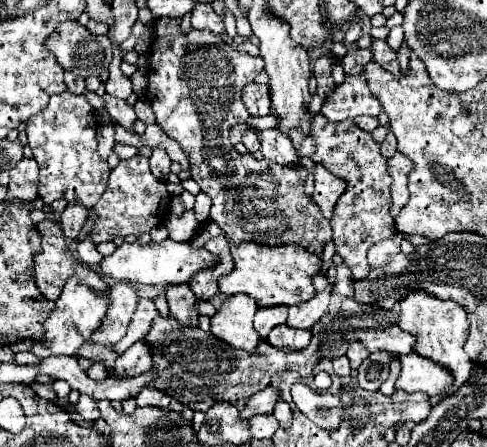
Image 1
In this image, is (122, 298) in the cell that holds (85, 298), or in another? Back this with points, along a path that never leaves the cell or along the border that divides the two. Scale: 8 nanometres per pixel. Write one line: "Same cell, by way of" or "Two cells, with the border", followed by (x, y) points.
Two cells, with the border (90, 340), (91, 335), (101, 326), (101, 323), (103, 322), (103, 319), (105, 318), (107, 311), (109, 310), (111, 296), (110, 292), (108, 291)

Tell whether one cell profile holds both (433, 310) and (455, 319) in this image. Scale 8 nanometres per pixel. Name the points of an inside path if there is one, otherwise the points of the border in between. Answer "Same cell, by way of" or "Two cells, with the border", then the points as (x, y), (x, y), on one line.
Same cell, by way of (444, 325)

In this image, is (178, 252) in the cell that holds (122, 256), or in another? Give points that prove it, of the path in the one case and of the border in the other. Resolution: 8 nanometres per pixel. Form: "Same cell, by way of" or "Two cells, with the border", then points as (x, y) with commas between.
Same cell, by way of (149, 258)

